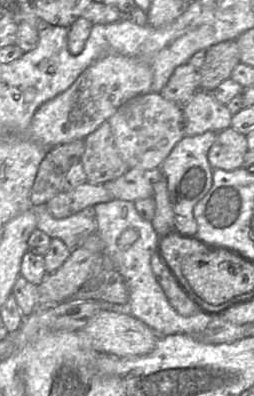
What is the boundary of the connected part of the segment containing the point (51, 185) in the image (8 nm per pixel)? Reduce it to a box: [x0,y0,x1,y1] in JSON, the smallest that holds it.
[30,139,85,206]

